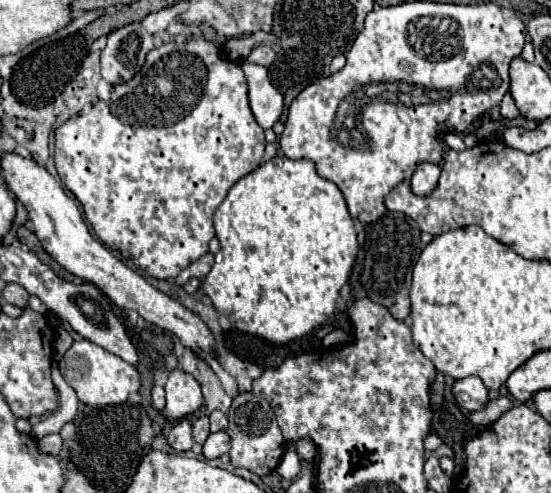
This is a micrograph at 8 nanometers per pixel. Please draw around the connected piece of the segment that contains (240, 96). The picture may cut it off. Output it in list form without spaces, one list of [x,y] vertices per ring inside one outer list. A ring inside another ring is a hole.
[[[198,37],[198,39],[184,41],[184,45],[164,43],[162,47],[152,49],[148,53],[144,69],[132,81],[116,85],[112,89],[110,101],[98,101],[90,109],[90,113],[78,115],[76,119],[70,119],[62,127],[58,127],[54,161],[56,161],[56,169],[58,169],[58,175],[60,175],[62,183],[80,201],[88,223],[92,225],[96,237],[104,245],[108,245],[112,251],[118,251],[124,259],[130,259],[148,277],[154,277],[154,279],[174,279],[192,261],[196,261],[196,259],[200,259],[202,255],[208,253],[208,243],[214,237],[214,225],[212,225],[214,211],[224,201],[224,197],[228,195],[230,187],[238,179],[242,179],[244,175],[248,175],[250,171],[254,171],[262,163],[264,145],[266,145],[264,129],[256,123],[256,119],[254,119],[254,115],[250,111],[250,105],[248,105],[248,83],[246,83],[244,71],[240,69],[238,63],[232,63],[228,59],[224,61],[220,49],[214,43]]]

